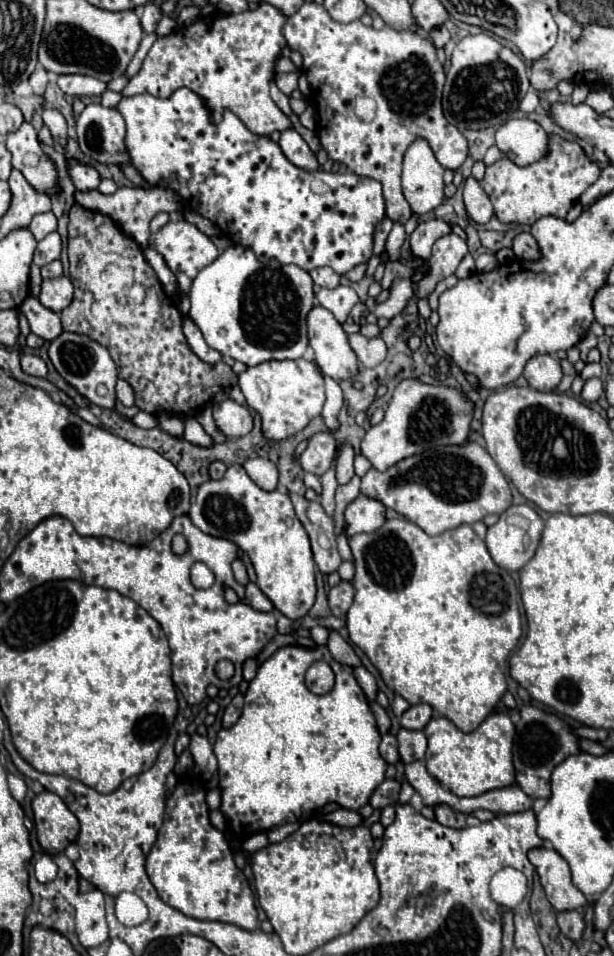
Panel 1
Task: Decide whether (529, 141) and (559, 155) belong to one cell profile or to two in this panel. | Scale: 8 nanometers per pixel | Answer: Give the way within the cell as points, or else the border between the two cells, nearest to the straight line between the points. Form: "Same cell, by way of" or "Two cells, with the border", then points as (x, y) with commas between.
Two cells, with the border (503, 157), (509, 158), (516, 166), (521, 167), (530, 166), (530, 164), (534, 164), (538, 160), (543, 160), (549, 154), (549, 135)

